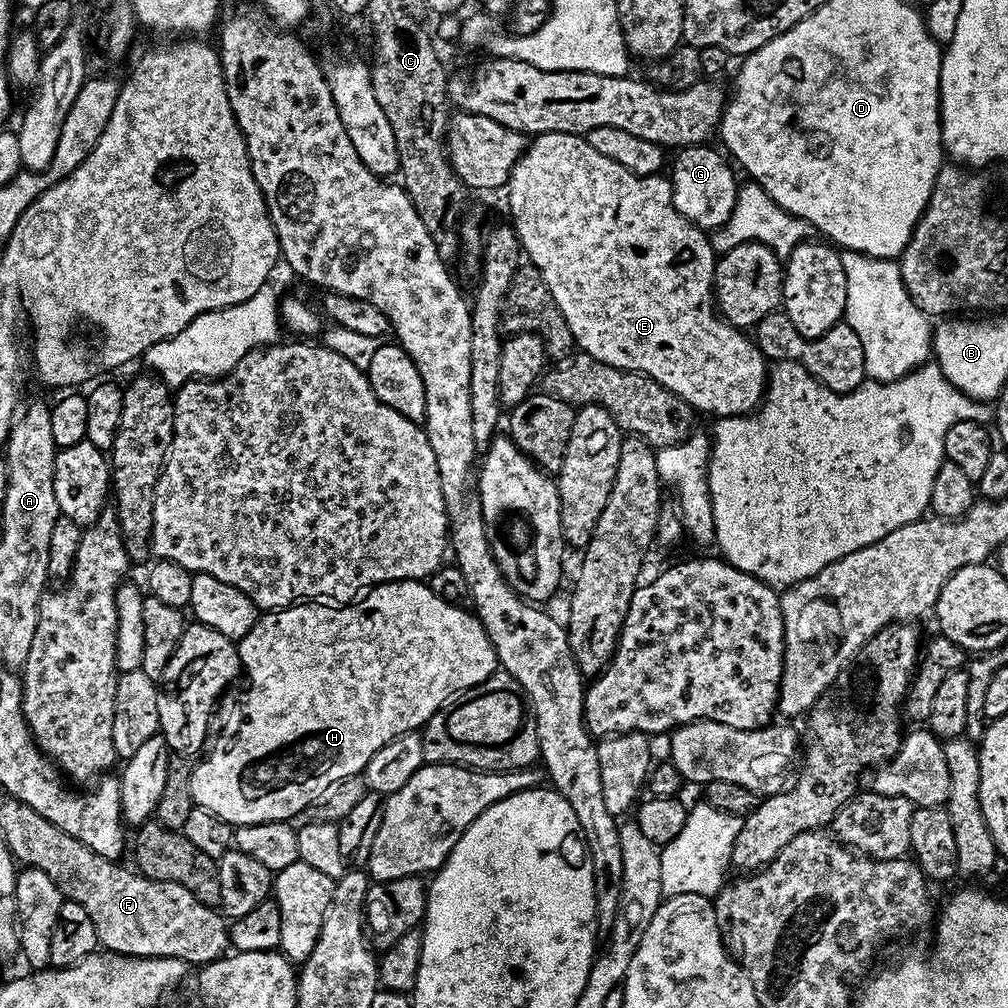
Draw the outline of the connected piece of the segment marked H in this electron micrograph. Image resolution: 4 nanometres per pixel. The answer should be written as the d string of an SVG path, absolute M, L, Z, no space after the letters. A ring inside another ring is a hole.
M393 580L390 584L375 585L367 594L361 595L355 602L345 603L343 606L333 606L328 602L297 602L290 608L281 608L279 610L268 610L257 619L256 624L249 632L246 633L241 640L238 641L238 651L240 653L240 663L242 665L243 675L248 675L248 697L244 700L244 721L240 724L240 729L236 732L236 737L232 740L232 745L225 752L216 752L209 760L198 763L192 769L192 803L197 808L205 808L213 812L218 818L222 818L226 823L233 826L241 824L261 824L262 822L270 822L271 820L291 821L291 816L299 817L305 808L310 806L310 802L314 802L314 798L318 798L318 794L322 794L322 790L326 790L326 786L330 786L330 782L338 782L347 776L359 776L363 773L364 768L370 762L370 758L374 758L374 754L378 754L378 750L382 750L382 746L386 746L395 738L407 732L414 732L423 729L425 722L434 715L437 710L451 700L458 692L465 692L466 689L472 688L475 684L481 684L487 676L497 671L496 651L490 642L490 638L486 634L486 630L480 624L480 620L467 607L461 606L459 603L451 604L443 601L438 594L431 591L427 583L418 580Z

